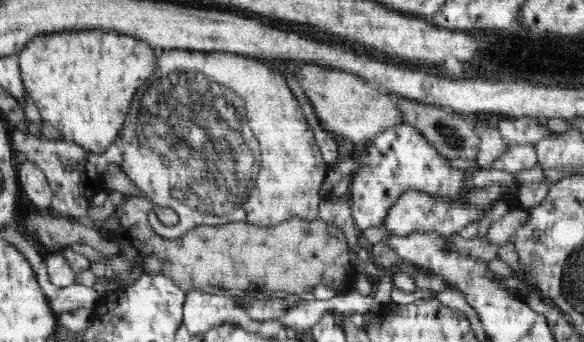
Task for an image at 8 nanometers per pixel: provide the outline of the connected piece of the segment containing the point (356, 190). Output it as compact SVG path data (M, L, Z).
M407 121L378 135L370 145L362 145L366 148L360 152L358 158L362 160L363 167L356 171L351 182L352 188L348 191L352 218L359 230L381 226L388 216L388 210L397 203L398 197L404 191L416 189L457 201L470 190L464 185L467 170L453 168L449 159L442 157L424 139L424 135Z

